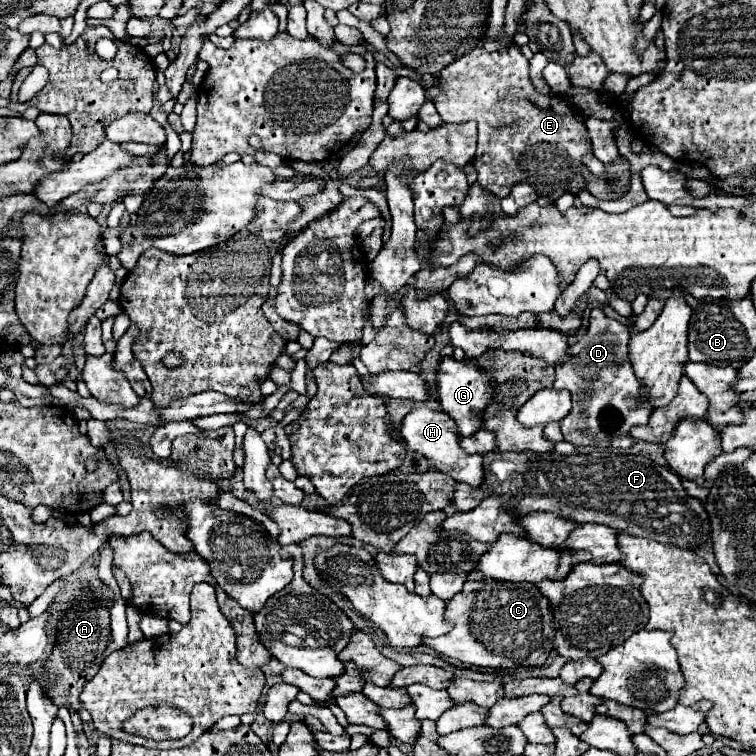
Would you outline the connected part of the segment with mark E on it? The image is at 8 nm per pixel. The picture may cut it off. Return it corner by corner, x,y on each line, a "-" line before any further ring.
517,45
503,49
503,53
487,53
475,47
471,55
455,59
439,75
439,85
443,93
433,99
439,115
447,123
464,123
475,119
479,123
479,145
473,165
479,173
477,181
487,187
497,197
507,197
517,183
529,183
535,187
539,197
551,201
559,199
563,193
579,195
585,189
583,177
583,157
591,151
591,139
585,129
583,117
561,97
551,93
539,93
529,77
529,61
519,51

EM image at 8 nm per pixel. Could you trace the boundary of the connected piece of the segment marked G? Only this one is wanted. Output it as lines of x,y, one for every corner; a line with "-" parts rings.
443,357
439,361
439,367
435,371
435,391
439,395
441,409
457,423
459,433
463,437
469,437
477,429
481,429
481,411
491,403
493,391
489,385
489,377
481,371
477,371
475,365
459,363
453,357

